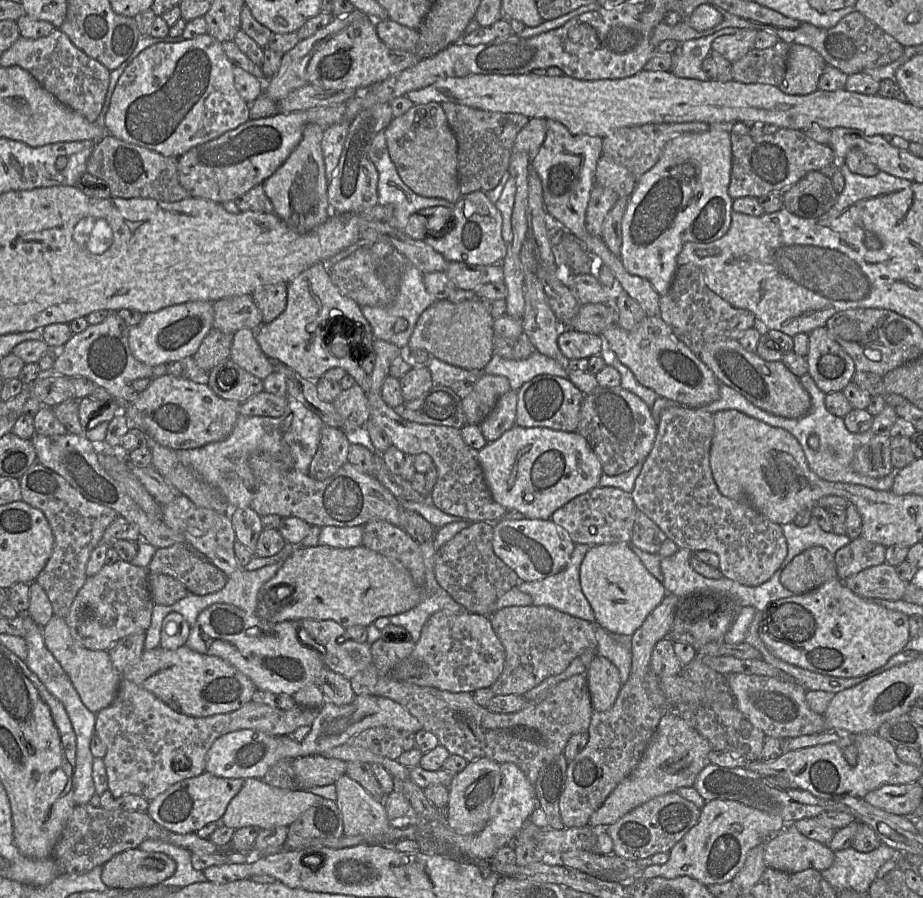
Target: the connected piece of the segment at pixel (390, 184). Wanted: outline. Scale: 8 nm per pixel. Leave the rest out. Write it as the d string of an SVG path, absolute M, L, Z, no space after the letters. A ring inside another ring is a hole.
M379 132L368 150L368 157L379 173L378 201L381 205L391 205L393 215L389 225L405 232L410 216L419 210L433 206L453 209L454 204L441 198L429 198L416 194L400 178L397 168L390 158L385 132Z

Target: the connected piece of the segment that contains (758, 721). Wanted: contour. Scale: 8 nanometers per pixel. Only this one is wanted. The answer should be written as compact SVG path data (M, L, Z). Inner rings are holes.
M743 673L728 674L726 680L736 708L767 737L785 739L827 730L824 716L809 708L805 698L806 689L796 681L785 682Z

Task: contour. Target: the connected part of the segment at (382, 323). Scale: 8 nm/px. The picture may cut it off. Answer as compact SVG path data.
M408 264L401 277L398 295L391 305L386 307L361 306L363 315L372 326L374 339L387 341L401 349L407 349L419 317L436 301L426 289L424 275L416 266Z

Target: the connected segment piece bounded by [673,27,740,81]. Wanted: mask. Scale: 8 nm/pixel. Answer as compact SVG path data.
M726 27L713 34L697 39L687 40L682 43L681 55L673 73L680 78L711 80L702 69L704 59L712 52L713 41L722 35L734 35L740 29Z

